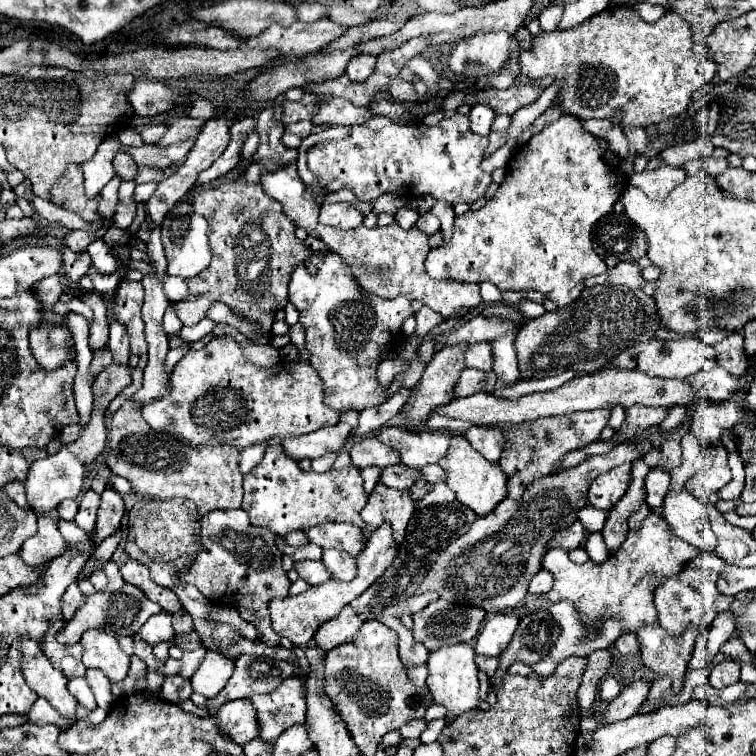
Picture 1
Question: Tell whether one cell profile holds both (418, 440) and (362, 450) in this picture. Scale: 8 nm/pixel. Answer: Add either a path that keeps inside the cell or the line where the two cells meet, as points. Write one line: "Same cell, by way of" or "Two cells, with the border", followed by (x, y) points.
Two cells, with the border (376, 437), (379, 441), (381, 441), (381, 443), (384, 443), (385, 445), (392, 447), (394, 450), (397, 450), (400, 453), (402, 462)

